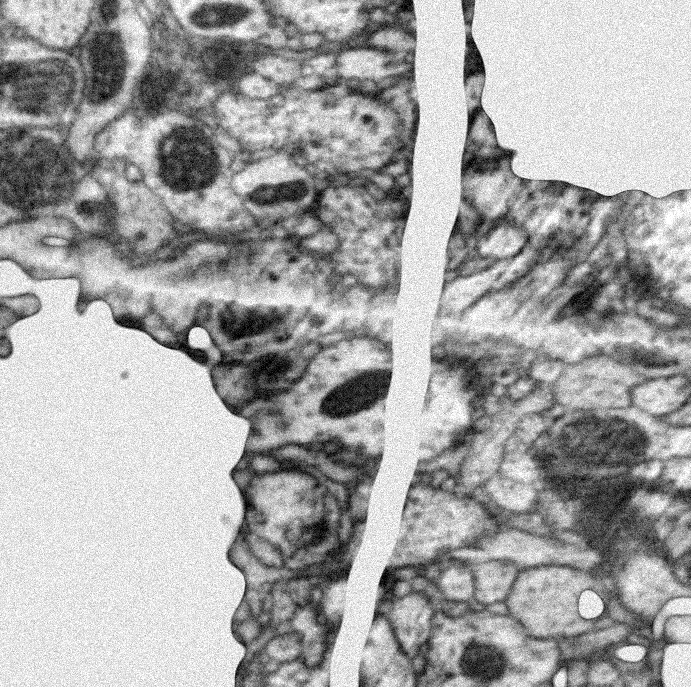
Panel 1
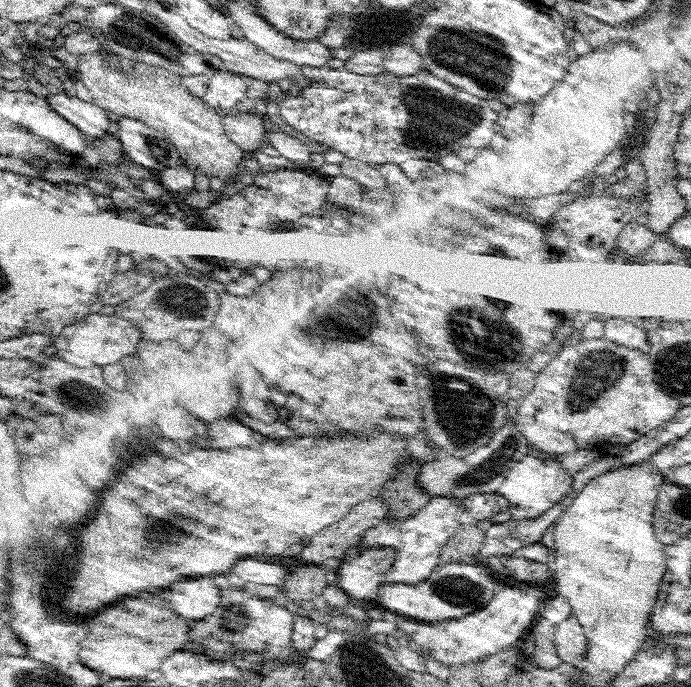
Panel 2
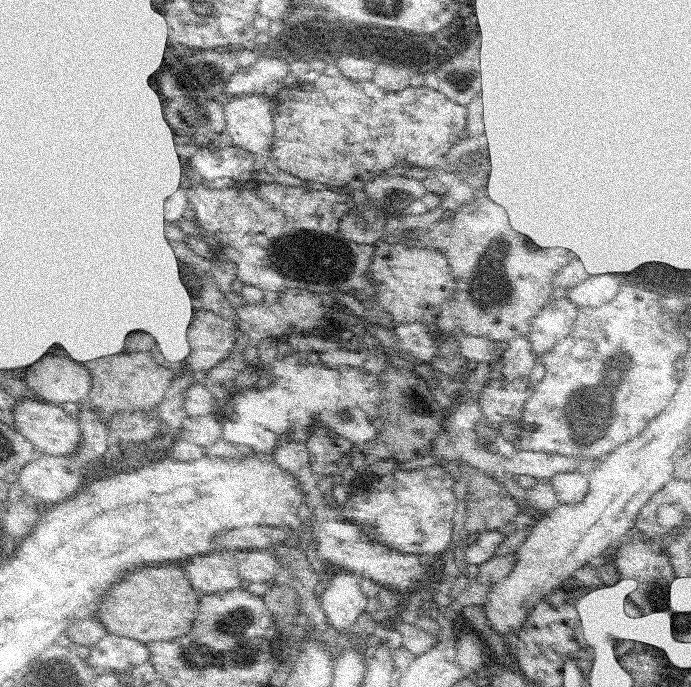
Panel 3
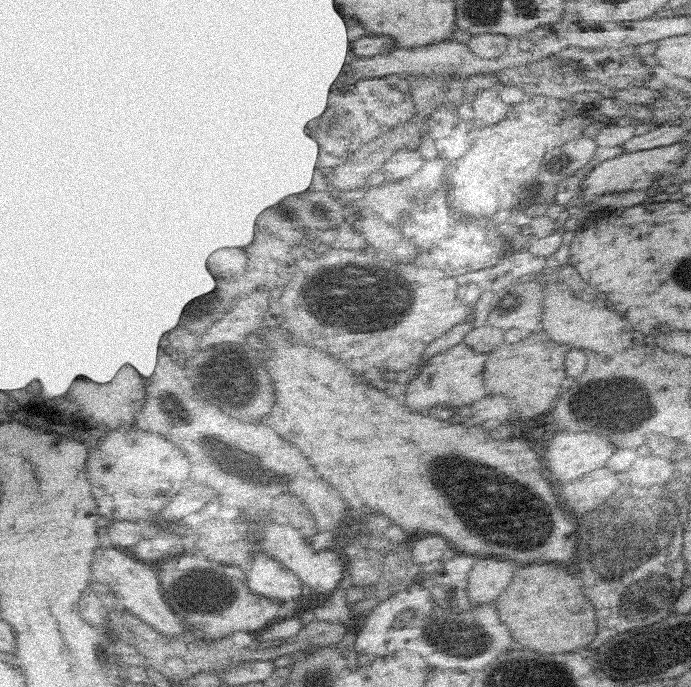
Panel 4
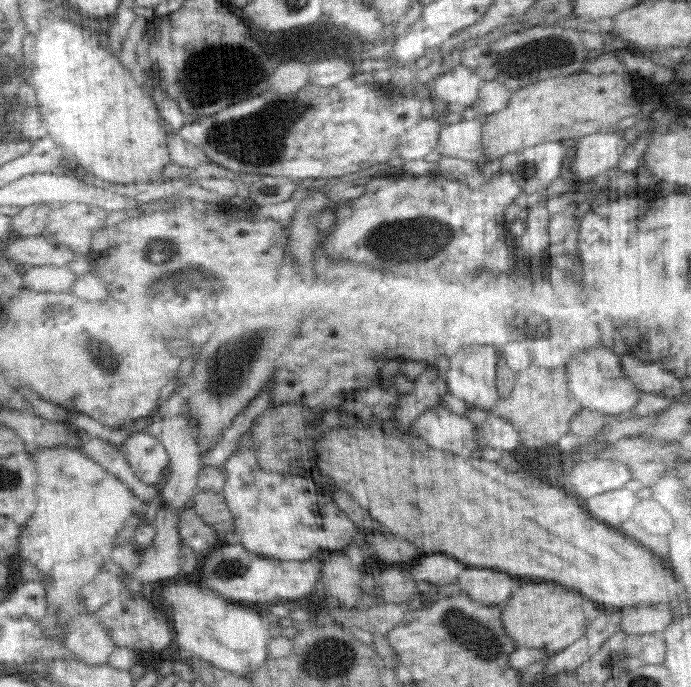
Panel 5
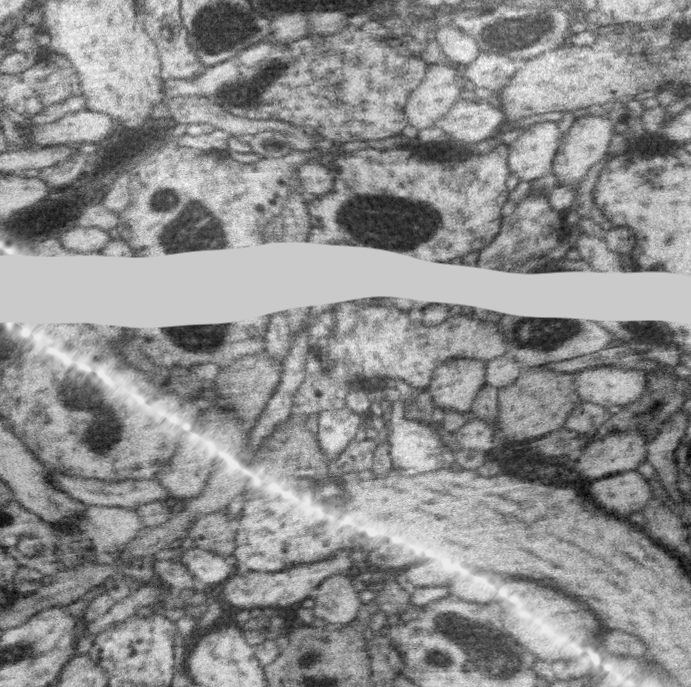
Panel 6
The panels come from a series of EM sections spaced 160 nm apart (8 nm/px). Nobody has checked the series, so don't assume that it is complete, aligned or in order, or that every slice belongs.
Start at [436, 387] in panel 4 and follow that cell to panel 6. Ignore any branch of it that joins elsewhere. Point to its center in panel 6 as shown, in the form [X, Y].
[454, 386]

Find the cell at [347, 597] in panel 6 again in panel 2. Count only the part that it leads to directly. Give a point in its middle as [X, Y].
[361, 577]

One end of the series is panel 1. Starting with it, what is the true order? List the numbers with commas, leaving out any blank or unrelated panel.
1, 3, 6, 5, 2, 4

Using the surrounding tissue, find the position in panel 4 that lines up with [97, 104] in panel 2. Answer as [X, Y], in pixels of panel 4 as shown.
[606, 140]

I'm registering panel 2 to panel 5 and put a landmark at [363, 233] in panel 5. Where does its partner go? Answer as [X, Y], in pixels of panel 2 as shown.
[338, 221]

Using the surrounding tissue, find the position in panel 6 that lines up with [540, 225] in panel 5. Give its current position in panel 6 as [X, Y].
[546, 195]

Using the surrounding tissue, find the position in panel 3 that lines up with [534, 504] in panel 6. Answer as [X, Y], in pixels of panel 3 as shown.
[143, 488]

